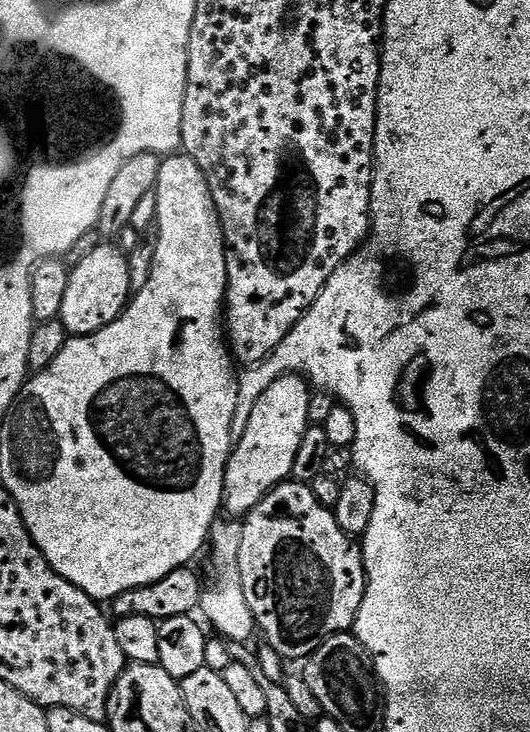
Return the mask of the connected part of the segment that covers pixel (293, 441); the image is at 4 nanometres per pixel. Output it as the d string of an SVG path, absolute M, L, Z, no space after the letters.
M293 374L270 382L262 398L254 402L250 422L246 422L246 434L235 441L224 475L222 508L225 513L232 515L229 517L247 517L252 508L258 506L258 502L262 502L270 490L274 490L274 486L291 477L298 446L302 446L302 438L310 426L307 414L313 393L303 376Z

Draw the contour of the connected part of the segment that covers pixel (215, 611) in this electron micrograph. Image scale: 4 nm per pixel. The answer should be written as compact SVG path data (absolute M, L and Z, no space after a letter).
M228 522L224 532L213 531L210 537L210 552L216 555L216 585L209 587L200 599L199 611L204 612L206 619L212 623L217 637L223 638L233 645L244 644L252 635L257 635L256 619L250 610L250 602L246 602L246 590L242 590L242 574L238 570L238 550L242 550L243 527L236 522Z

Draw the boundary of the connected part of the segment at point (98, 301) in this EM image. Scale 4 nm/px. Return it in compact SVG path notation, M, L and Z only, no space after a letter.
M102 242L76 268L69 271L70 286L66 286L66 298L62 301L59 319L72 336L89 336L102 330L119 318L130 303L130 270L128 256L115 243Z

